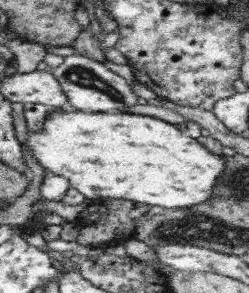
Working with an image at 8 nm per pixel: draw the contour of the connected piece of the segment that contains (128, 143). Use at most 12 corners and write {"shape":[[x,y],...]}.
{"shape":[[48,110],[25,144],[87,199],[190,209],[225,156],[143,114]]}

